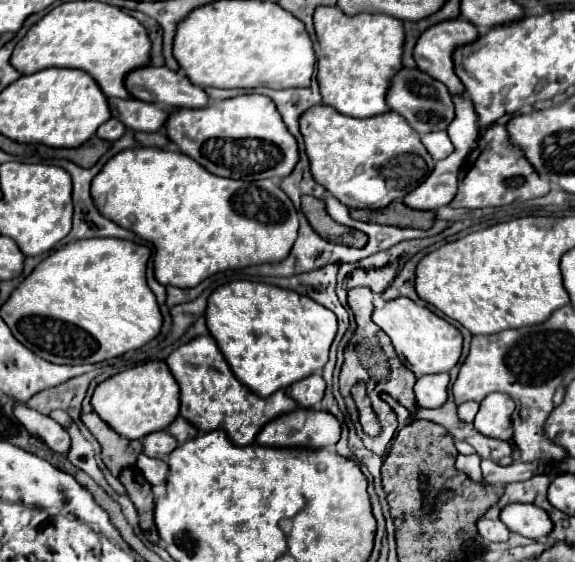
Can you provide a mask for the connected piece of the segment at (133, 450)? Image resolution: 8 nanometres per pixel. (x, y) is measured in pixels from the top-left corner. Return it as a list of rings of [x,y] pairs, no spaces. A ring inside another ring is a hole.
[[[82,414],[82,422],[96,436],[102,446],[102,460],[114,476],[120,476],[124,468],[136,466],[138,456],[142,454],[140,440],[128,440],[116,434],[98,414]]]

